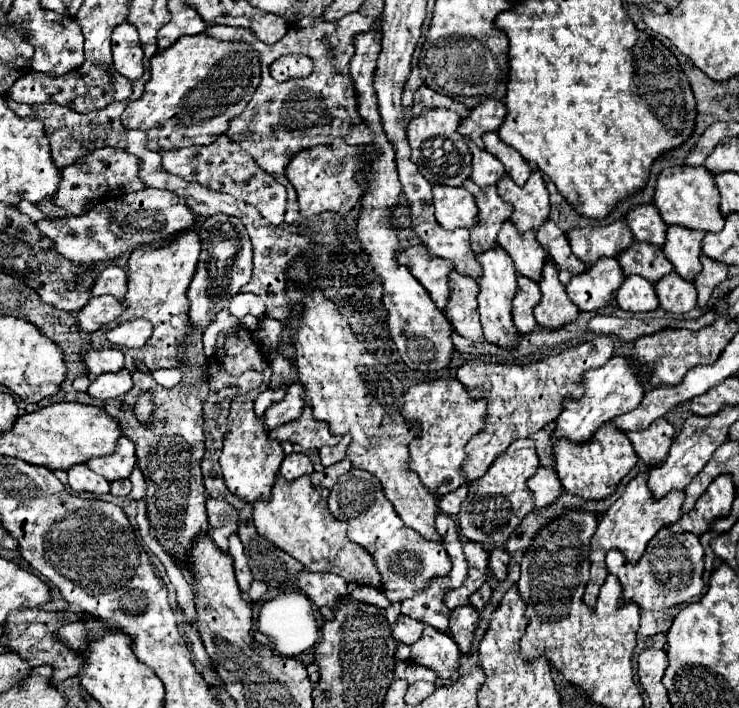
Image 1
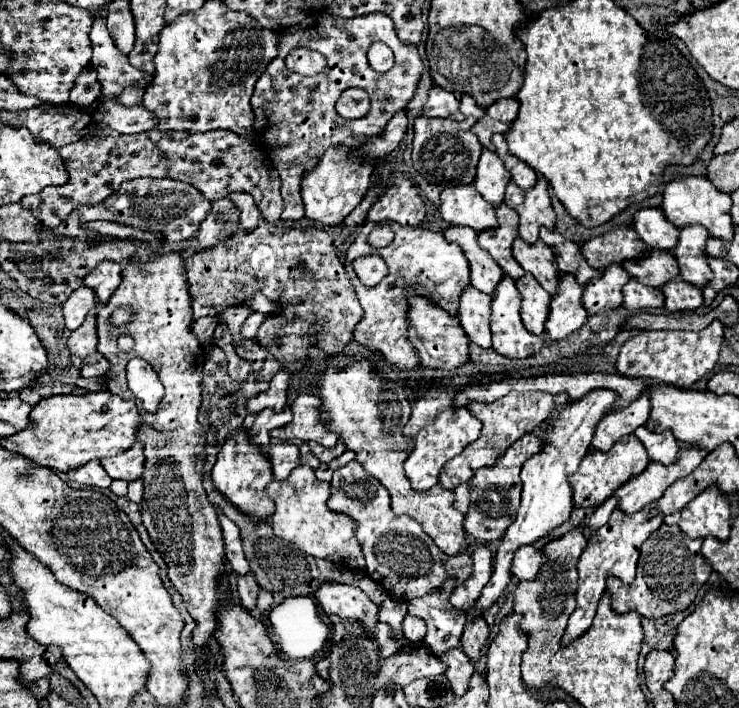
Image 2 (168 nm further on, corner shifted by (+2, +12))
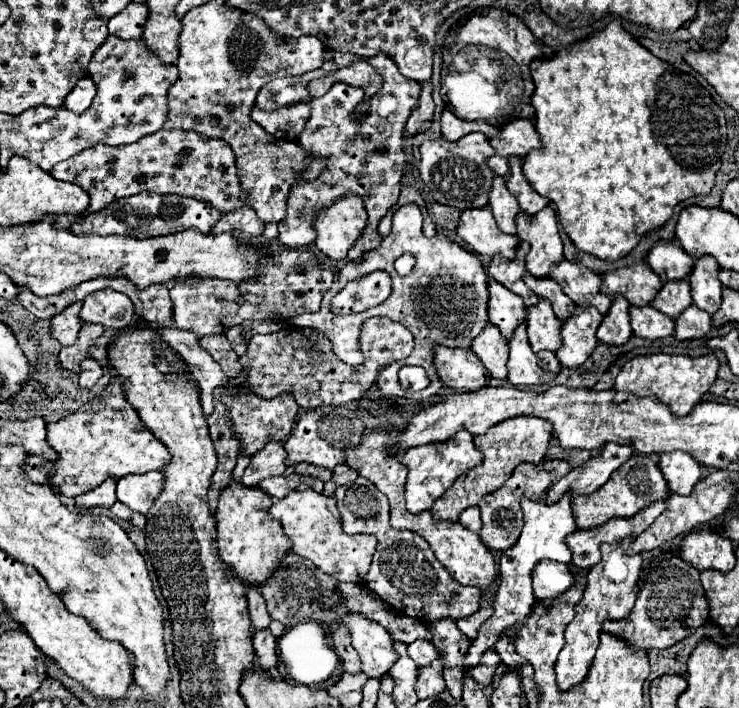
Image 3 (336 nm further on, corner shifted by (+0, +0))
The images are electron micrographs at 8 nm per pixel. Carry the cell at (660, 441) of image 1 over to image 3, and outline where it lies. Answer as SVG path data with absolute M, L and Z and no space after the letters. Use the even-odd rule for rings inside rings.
M685 452L661 454L659 468L665 480L669 482L669 488L673 494L689 496L693 486L701 480L701 464Z

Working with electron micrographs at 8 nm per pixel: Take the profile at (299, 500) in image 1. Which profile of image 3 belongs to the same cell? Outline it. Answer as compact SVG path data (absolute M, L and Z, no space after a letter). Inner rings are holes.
M311 488L303 492L293 490L285 498L275 500L269 508L269 514L281 522L285 534L293 542L293 552L297 556L311 560L319 570L337 578L339 582L363 582L377 546L377 538L367 534L345 534L341 530L341 514L333 496L329 498L325 494L317 494Z

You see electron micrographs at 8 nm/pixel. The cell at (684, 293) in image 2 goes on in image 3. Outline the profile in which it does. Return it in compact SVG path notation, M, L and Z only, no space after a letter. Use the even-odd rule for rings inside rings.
M697 306L685 310L679 320L675 320L675 338L677 340L697 340L705 338L711 330L711 316L701 312Z

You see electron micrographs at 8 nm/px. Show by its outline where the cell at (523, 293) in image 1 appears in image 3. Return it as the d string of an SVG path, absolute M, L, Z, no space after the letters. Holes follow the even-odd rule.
M543 300L531 308L527 308L527 334L533 352L561 348L561 320L553 316L549 300Z

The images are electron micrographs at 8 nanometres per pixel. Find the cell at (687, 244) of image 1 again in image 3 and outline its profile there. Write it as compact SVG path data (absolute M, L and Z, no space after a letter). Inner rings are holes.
M711 256L695 260L695 268L689 274L689 286L693 304L713 316L713 312L721 306L723 286L719 282L719 264Z

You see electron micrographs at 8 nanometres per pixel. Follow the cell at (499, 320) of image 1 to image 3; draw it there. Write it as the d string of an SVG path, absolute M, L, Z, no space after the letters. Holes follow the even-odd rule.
M525 324L515 330L515 336L509 340L509 382L515 386L541 386L549 384L561 372L561 364L553 352L535 354L529 346Z

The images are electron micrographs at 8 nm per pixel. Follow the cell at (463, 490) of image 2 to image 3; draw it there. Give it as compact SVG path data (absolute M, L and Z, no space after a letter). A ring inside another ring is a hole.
M469 508L461 514L461 524L471 530L471 532L479 532L481 530L481 516L479 516L479 508Z

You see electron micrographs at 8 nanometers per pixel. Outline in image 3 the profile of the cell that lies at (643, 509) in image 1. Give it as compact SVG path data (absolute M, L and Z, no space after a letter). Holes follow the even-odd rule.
M631 538L623 540L621 544L613 546L613 544L603 544L601 546L601 562L595 564L589 572L587 572L587 586L583 592L581 602L575 606L575 618L567 624L565 630L565 646L559 652L559 658L555 662L555 674L557 674L557 684L559 690L569 690L577 684L581 684L581 680L585 680L589 666L593 662L595 650L599 646L599 632L601 632L601 624L605 620L623 620L629 616L635 598L637 598L637 580L643 568L643 556L635 554L635 556L627 556L625 550L631 546Z

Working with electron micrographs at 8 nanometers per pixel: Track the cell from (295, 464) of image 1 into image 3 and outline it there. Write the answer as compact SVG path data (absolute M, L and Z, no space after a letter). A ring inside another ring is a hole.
M291 474L291 476L275 476L275 478L265 478L259 488L263 492L267 492L271 498L285 498L285 494L289 494L291 490L295 490L299 486L299 476Z

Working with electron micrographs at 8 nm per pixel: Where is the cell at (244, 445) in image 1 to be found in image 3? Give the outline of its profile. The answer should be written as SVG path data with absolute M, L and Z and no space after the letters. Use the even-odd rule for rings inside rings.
M231 480L231 484L221 492L215 512L219 556L231 574L249 586L265 584L263 580L269 580L269 576L275 574L281 558L291 552L289 538L285 536L281 524L269 516L271 504L271 496L263 490L245 488L241 482Z

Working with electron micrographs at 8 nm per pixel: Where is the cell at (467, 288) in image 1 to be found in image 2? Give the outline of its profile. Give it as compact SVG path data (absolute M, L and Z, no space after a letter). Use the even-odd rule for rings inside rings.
M473 286L463 290L463 298L459 298L459 322L469 336L469 340L481 348L491 348L491 332L489 332L489 302L491 296L479 292Z

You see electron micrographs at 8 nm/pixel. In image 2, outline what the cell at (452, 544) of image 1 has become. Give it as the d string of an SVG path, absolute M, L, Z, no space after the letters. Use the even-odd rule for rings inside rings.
M455 578L445 580L439 592L429 592L427 596L417 596L407 602L407 610L413 616L419 616L427 624L425 644L439 656L455 646L465 626L465 612L459 612L449 602L455 586Z

